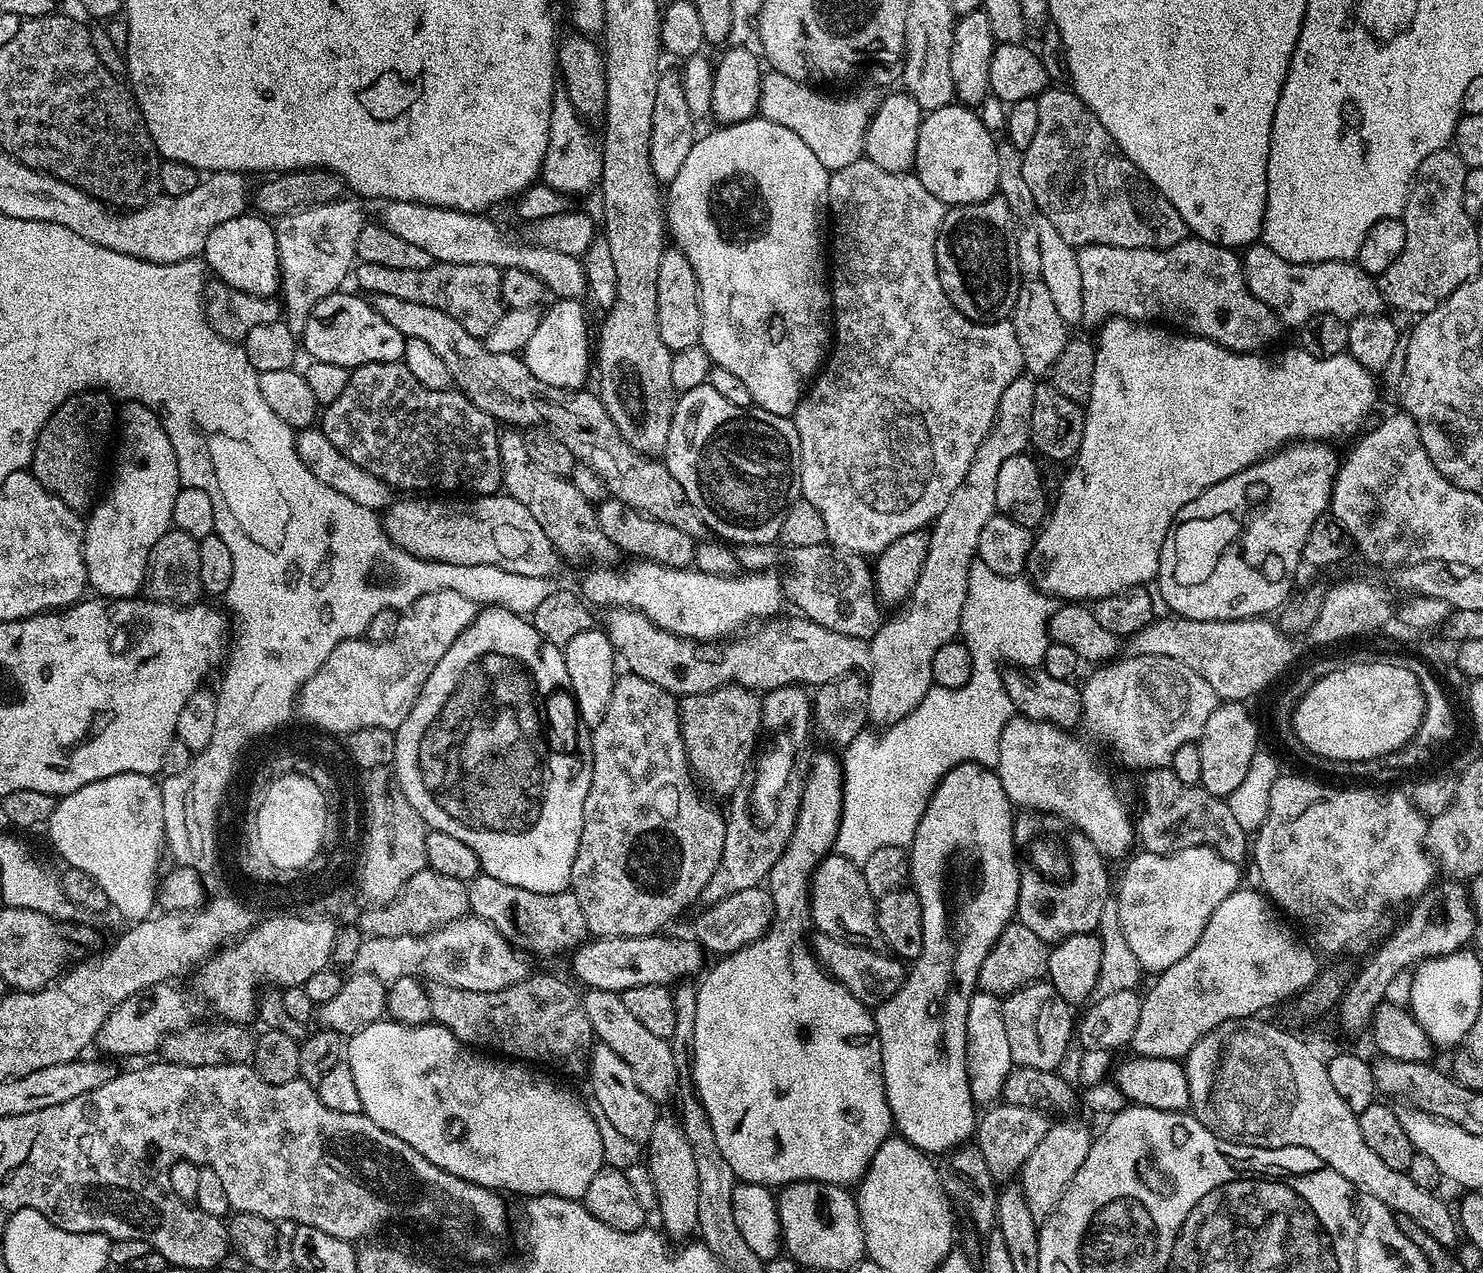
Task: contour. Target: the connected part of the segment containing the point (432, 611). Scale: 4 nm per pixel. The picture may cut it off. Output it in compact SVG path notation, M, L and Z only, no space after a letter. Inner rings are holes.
M438 590L418 598L401 615L398 634L392 640L373 644L367 638L347 640L326 658L324 665L304 683L298 697L298 712L328 734L347 734L366 726L398 729L410 714L426 678L442 662L442 654L454 646L458 634L476 617L478 605L454 590Z

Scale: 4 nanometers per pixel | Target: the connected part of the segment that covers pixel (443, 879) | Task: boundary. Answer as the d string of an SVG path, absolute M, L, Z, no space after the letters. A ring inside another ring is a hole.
M427 867L406 882L406 886L398 894L396 904L390 908L368 912L359 929L365 937L374 938L424 936L435 928L446 926L466 915L469 915L467 883L446 874L438 874L438 870Z

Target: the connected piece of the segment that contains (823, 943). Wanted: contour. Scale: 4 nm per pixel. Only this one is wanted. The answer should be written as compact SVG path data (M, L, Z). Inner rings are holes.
M816 932L811 937L810 947L820 967L842 986L846 986L846 990L854 994L858 1002L869 1006L881 1004L889 1000L904 985L905 961L887 951L851 944L842 938L830 938L830 934L821 932Z

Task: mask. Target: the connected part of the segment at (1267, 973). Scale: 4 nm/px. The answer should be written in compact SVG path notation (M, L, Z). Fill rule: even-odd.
M1241 886L1234 894L1227 896L1218 910L1210 914L1210 922L1202 938L1198 938L1194 950L1159 973L1155 977L1156 985L1148 993L1143 993L1142 1018L1138 1018L1138 1030L1134 1030L1130 1045L1135 1055L1180 1060L1187 1057L1188 1051L1206 1033L1214 1030L1214 1026L1227 1020L1241 1020L1244 1016L1263 1013L1260 1012L1263 1008L1307 991L1316 981L1322 971L1322 965L1316 961L1317 953L1284 925L1285 917L1273 907L1267 895L1253 888Z

